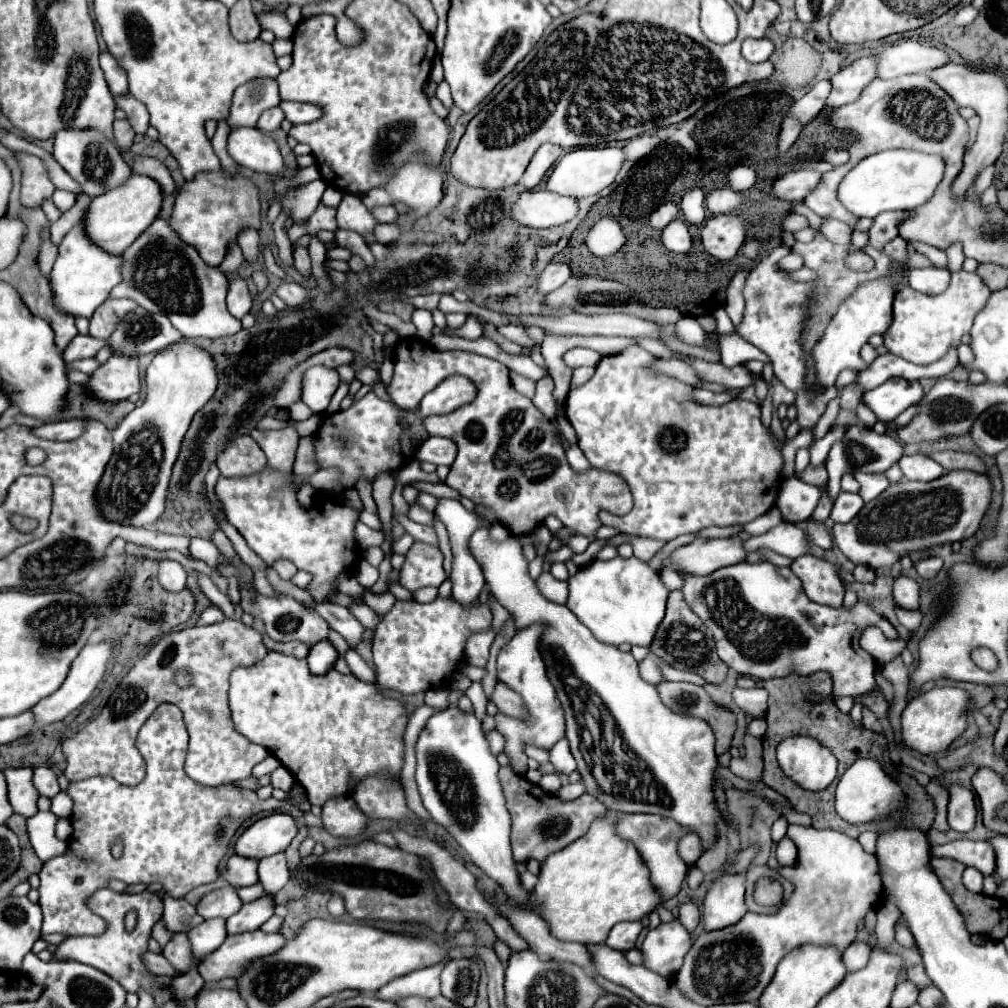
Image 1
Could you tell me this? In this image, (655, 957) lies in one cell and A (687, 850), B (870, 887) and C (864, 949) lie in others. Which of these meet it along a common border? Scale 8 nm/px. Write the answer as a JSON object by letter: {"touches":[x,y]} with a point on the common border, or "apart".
{"A":"apart","B":{"touches":[683,961]},"C":"apart"}

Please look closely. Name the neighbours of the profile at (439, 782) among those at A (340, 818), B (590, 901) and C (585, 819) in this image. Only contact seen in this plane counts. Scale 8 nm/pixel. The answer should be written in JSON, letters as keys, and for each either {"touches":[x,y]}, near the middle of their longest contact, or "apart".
{"A":"apart","B":{"touches":[536,902]},"C":{"touches":[509,815]}}

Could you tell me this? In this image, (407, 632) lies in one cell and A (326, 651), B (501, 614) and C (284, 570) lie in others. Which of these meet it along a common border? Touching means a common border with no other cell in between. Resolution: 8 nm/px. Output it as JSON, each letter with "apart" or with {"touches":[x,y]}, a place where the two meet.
{"A":"apart","B":{"touches":[492,614]},"C":"apart"}

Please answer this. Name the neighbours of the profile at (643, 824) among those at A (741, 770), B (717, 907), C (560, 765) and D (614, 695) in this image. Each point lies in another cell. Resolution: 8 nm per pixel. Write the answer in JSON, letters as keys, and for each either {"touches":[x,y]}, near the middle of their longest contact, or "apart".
{"A":"apart","B":"apart","C":"apart","D":{"touches":[658,815]}}

